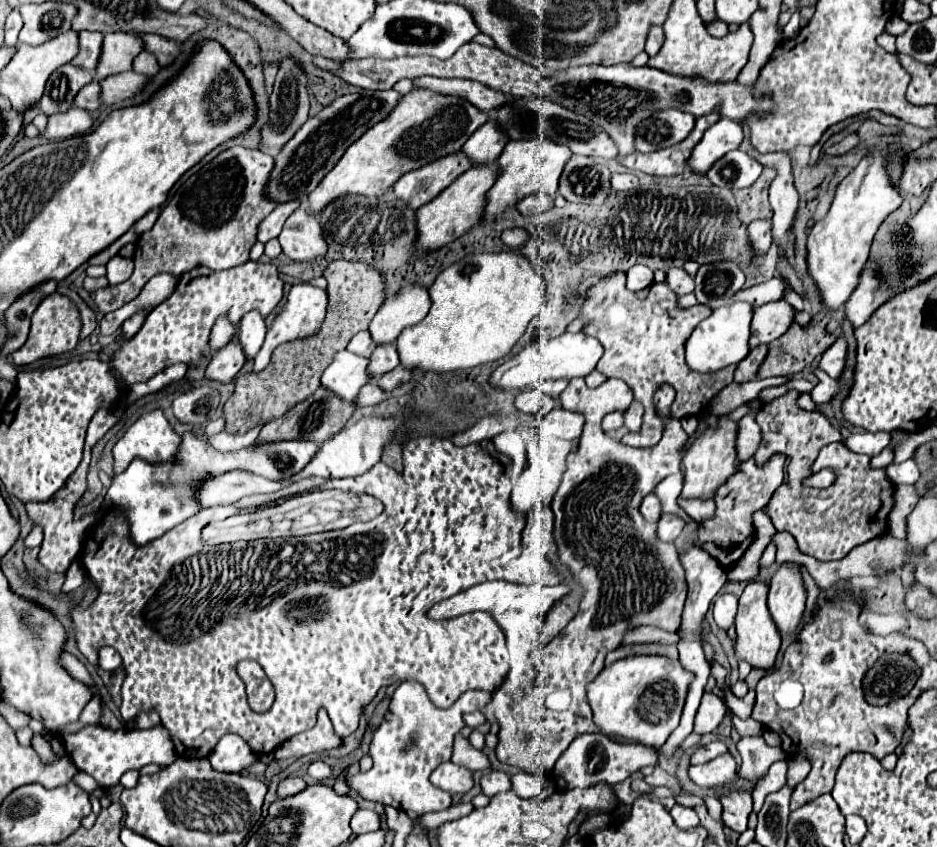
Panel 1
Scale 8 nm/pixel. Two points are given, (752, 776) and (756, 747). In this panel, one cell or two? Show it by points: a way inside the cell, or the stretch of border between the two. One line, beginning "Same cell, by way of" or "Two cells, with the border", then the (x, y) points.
Same cell, by way of (756, 773)

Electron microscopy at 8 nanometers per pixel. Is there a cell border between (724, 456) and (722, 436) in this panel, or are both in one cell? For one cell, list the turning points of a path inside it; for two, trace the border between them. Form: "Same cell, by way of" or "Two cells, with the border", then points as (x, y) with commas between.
Same cell, by way of (719, 446)

